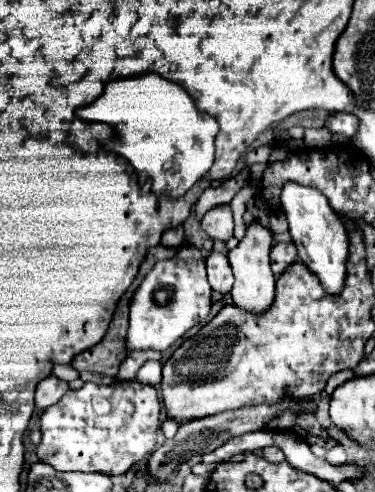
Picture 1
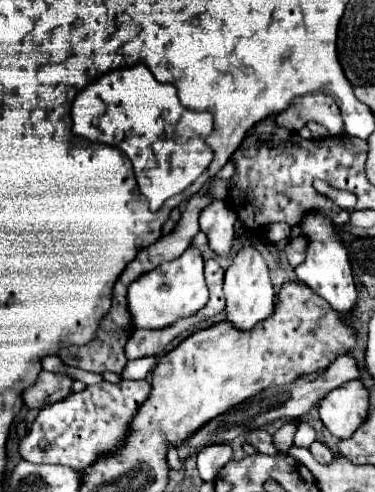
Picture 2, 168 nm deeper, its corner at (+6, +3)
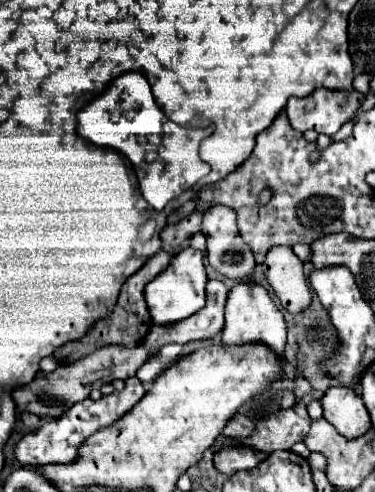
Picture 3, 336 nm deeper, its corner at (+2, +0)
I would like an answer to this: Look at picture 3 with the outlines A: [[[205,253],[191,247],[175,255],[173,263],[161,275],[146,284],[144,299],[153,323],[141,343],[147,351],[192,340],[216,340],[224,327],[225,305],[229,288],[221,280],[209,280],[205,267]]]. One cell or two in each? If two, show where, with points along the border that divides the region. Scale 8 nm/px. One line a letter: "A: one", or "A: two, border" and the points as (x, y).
A: two, border (208, 279), (204, 287), (205, 303), (201, 308), (176, 322), (153, 324)

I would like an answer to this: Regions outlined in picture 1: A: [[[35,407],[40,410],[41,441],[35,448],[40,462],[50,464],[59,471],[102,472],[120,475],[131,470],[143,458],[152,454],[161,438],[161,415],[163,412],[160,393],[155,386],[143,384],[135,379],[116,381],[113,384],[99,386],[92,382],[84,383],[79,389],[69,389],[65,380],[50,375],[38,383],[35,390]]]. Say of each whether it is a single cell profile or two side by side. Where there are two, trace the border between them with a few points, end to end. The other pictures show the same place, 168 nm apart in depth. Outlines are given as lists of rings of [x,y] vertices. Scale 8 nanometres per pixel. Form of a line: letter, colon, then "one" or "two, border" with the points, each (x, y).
A: two, border (68, 388), (60, 399), (40, 412)

